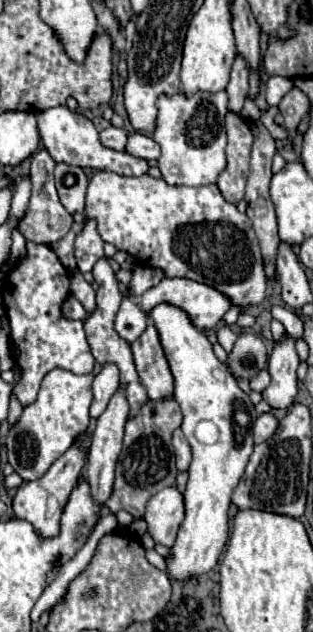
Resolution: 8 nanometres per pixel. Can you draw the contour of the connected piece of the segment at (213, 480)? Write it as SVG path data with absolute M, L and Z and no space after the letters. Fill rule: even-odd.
M160 303L146 311L146 315L158 329L160 343L174 375L174 397L184 413L182 431L192 447L192 463L188 467L188 485L184 491L186 519L178 529L170 557L165 558L166 575L172 581L186 583L212 571L226 545L230 497L244 475L244 467L254 447L252 423L256 411L228 367L216 359L208 337L194 327L186 311L170 303ZM240 415L244 415L246 421L240 421Z

